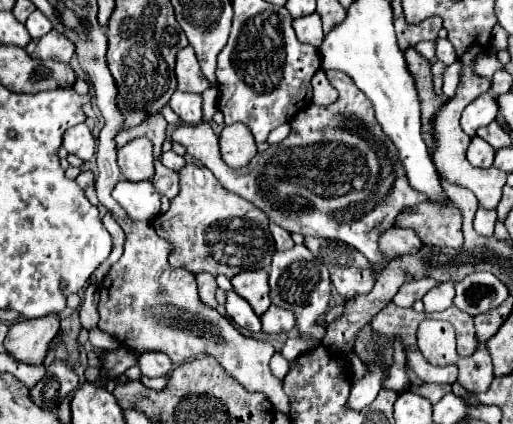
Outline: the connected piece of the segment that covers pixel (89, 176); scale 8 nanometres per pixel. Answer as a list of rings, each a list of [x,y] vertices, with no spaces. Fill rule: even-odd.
[[[84,170],[84,172],[80,172],[80,176],[76,178],[76,182],[78,182],[78,186],[86,192],[88,200],[90,200],[90,202],[94,202],[94,204],[98,206],[100,202],[98,202],[96,192],[94,192],[94,174],[92,174],[90,170]]]

